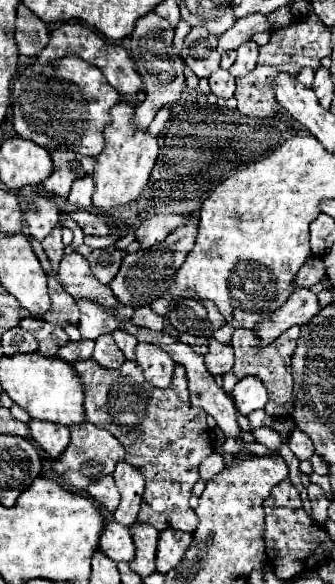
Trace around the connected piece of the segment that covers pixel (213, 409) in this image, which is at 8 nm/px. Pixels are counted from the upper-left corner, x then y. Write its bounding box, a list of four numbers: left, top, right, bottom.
[124,321,240,439]

